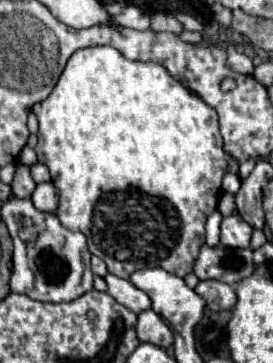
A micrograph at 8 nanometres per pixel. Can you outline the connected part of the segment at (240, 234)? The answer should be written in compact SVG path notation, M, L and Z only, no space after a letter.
M231 214L223 218L221 224L221 246L227 248L249 248L253 228L241 218L241 214Z

